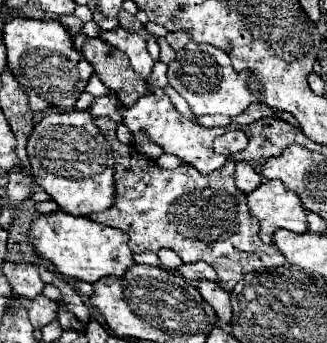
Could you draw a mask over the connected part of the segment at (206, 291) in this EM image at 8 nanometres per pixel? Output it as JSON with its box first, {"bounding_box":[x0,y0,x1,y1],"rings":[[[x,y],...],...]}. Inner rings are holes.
{"bounding_box":[198,280,232,324],"rings":[[[202,280],[198,286],[202,298],[216,310],[218,318],[224,324],[230,324],[230,316],[232,316],[232,306],[230,306],[230,294],[224,292],[216,282],[210,280]]]}

